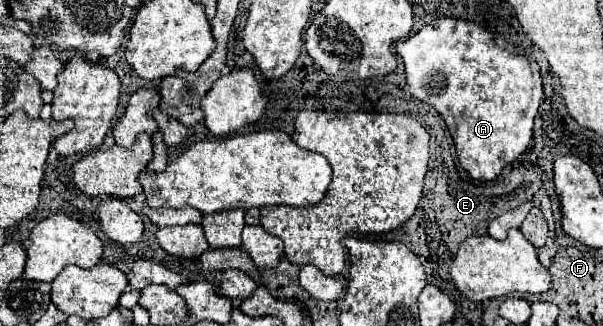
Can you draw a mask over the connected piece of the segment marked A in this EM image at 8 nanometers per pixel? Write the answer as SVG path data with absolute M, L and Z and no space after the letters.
M442 18L424 26L414 36L396 44L396 52L406 68L406 84L410 94L436 108L446 122L456 146L462 168L474 180L494 180L502 168L514 162L532 140L532 124L542 100L540 68L534 60L528 60L522 48L506 42L504 38L484 30L482 26L458 20Z

